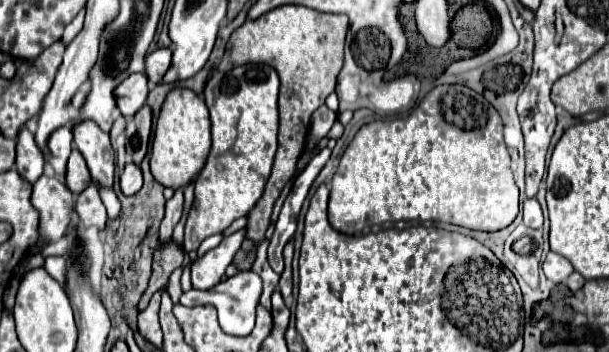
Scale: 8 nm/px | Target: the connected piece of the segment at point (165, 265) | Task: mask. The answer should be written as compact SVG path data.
M169 240L167 244L155 248L155 252L153 252L153 274L151 274L147 290L143 292L143 296L139 300L139 310L147 308L149 298L153 296L153 292L159 290L159 288L163 288L167 284L171 272L175 268L179 268L183 264L183 260L184 251L175 240Z

